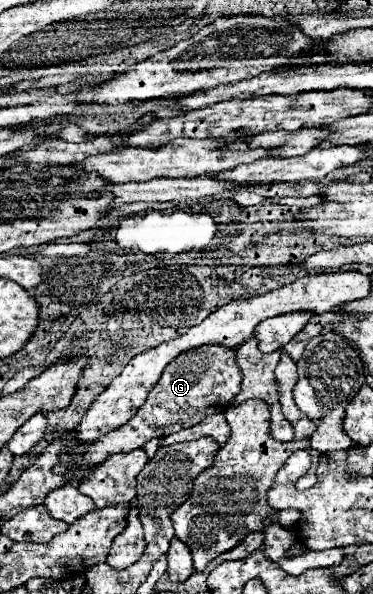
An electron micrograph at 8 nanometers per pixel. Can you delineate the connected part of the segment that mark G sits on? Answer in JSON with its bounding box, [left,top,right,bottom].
[72,346,240,480]

